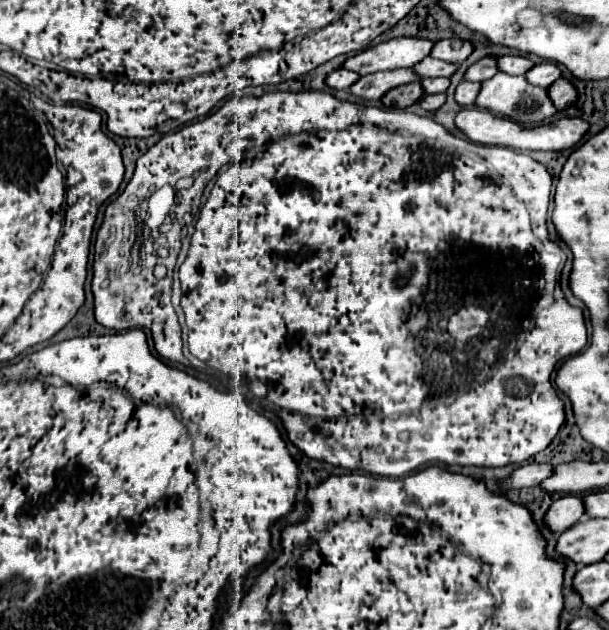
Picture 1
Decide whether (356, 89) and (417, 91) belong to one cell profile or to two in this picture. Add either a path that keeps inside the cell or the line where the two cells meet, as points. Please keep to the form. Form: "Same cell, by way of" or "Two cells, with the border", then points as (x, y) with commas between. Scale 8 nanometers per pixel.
Two cells, with the border (381, 101), (381, 98), (384, 97), (386, 93), (389, 93), (389, 90), (396, 89), (397, 86), (409, 85), (411, 82), (420, 82)

